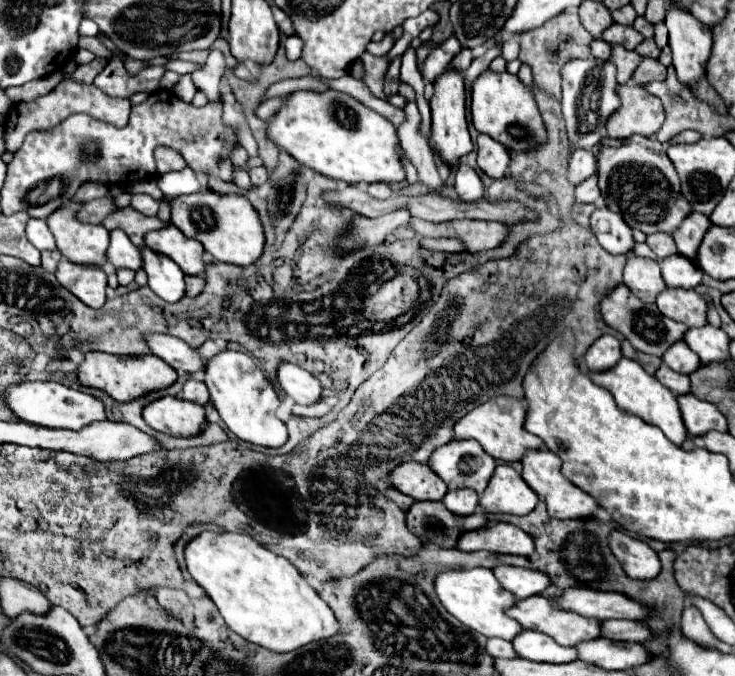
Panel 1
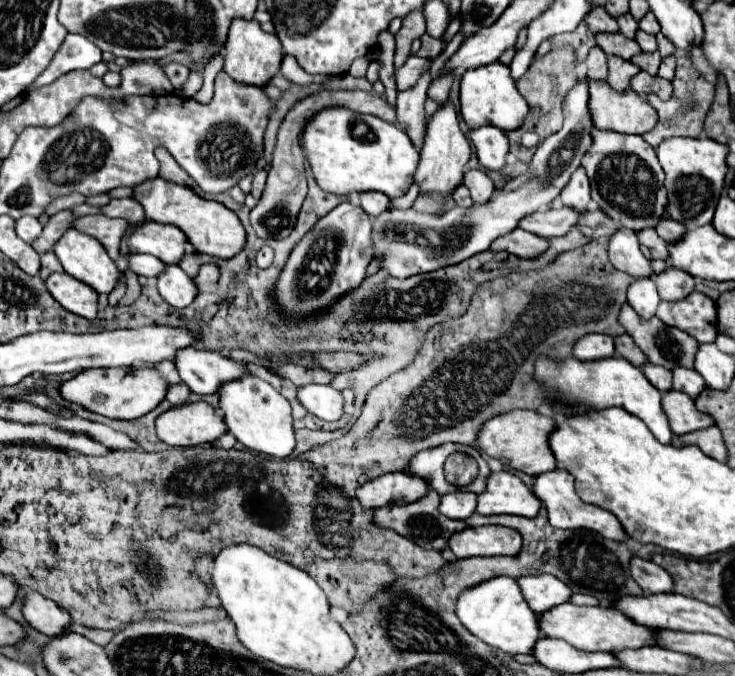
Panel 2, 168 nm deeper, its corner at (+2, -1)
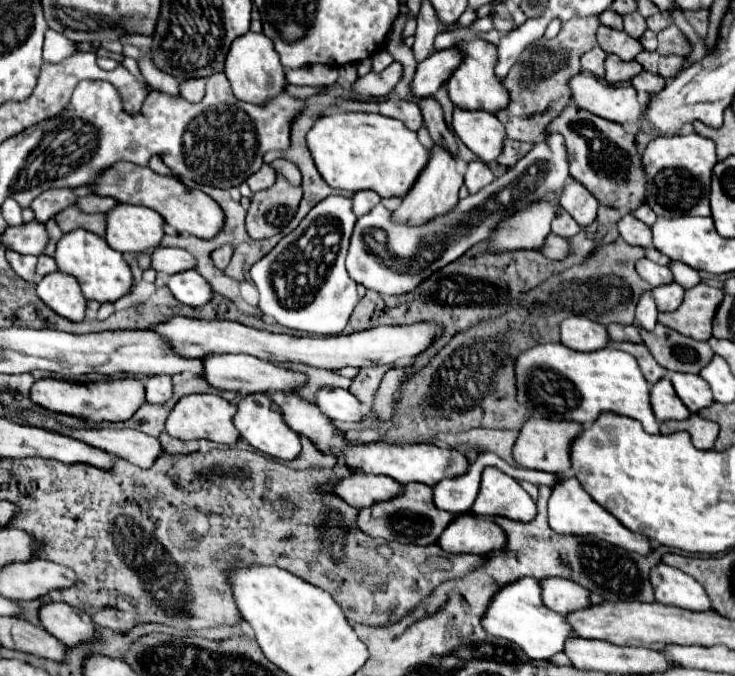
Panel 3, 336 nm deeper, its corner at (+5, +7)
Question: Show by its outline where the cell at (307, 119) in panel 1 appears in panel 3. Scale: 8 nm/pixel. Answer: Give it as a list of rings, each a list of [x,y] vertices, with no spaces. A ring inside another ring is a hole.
[[[368,113],[320,117],[308,131],[308,147],[320,175],[330,187],[350,193],[372,189],[380,197],[404,197],[430,159],[416,131],[406,129],[398,119]]]

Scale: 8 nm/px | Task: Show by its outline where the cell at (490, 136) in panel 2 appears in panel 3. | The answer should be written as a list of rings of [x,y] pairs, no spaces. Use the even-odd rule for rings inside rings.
[[[454,107],[452,129],[462,139],[462,143],[486,163],[494,161],[502,153],[506,133],[504,125],[494,113]]]

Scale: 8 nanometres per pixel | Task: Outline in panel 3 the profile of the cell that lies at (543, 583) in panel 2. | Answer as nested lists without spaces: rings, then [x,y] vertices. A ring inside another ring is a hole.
[[[560,577],[544,579],[544,581],[540,581],[540,585],[542,585],[544,605],[560,615],[574,613],[574,609],[592,605],[590,591],[570,579],[560,579]]]

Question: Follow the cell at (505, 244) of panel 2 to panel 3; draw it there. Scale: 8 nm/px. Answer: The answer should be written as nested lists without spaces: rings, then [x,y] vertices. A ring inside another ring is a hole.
[[[550,233],[546,243],[544,243],[544,249],[540,251],[542,255],[546,255],[548,259],[564,259],[570,255],[570,241]]]

